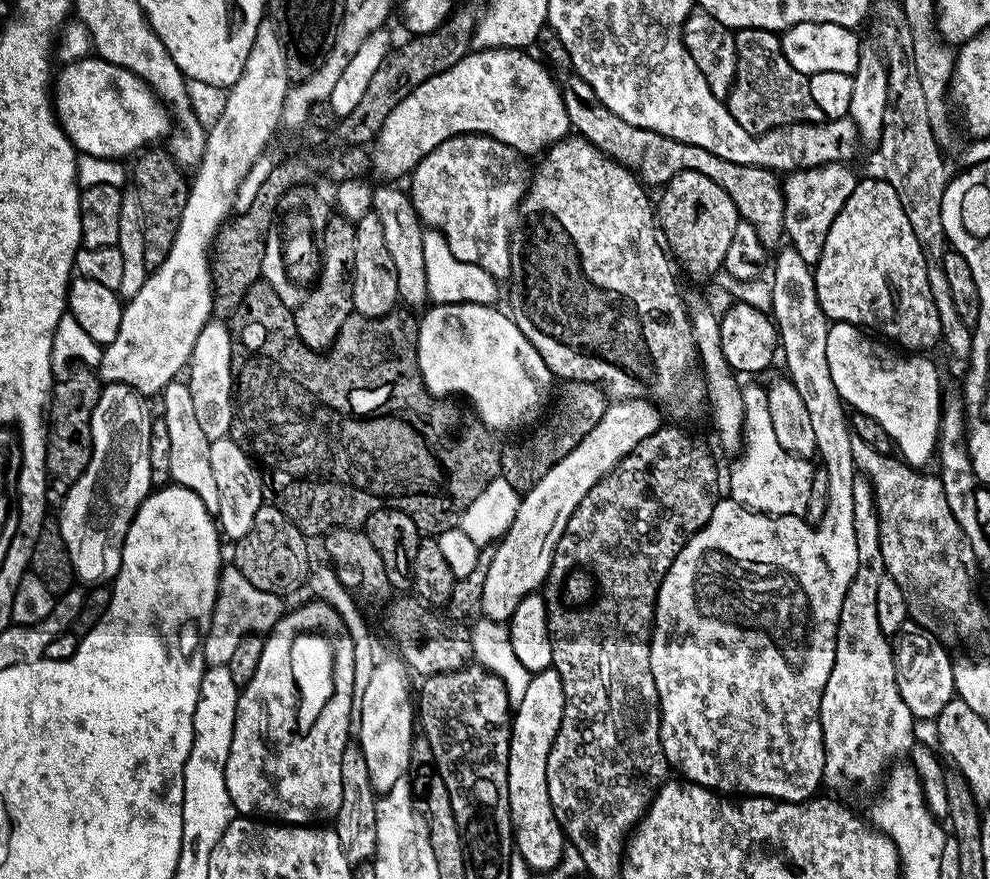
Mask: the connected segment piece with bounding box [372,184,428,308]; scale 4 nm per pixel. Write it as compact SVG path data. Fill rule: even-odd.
M385 184L377 185L372 192L372 211L382 224L386 247L389 248L390 258L393 259L397 271L398 292L400 300L408 303L409 307L420 305L428 300L426 286L426 264L423 257L424 226L412 204L411 197L396 188L398 186Z

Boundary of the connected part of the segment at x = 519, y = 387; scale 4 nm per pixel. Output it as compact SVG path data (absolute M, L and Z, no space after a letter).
M437 304L429 307L429 309L429 312L424 317L421 315L418 320L416 353L418 354L420 373L424 379L424 387L428 389L430 395L433 398L460 398L456 396L465 396L469 400L467 403L471 405L476 415L480 417L480 420L496 434L501 434L500 432L506 431L507 428L525 427L524 429L527 429L529 426L535 425L545 415L546 409L549 407L550 397L554 392L554 384L552 388L554 377L550 369L546 366L546 362L542 362L542 354L524 337L522 330L518 330L518 326L512 321L511 315L507 311L499 312L499 307L491 304Z

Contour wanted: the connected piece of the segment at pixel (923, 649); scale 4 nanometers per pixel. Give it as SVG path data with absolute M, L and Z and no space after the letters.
M905 622L897 630L895 636L891 637L890 643L892 645L892 657L894 658L894 674L898 678L898 694L902 694L902 702L906 702L906 706L910 706L910 714L917 721L935 721L936 717L942 714L944 707L956 696L954 670L952 669L953 657L948 657L947 650L943 648L945 645L937 637L924 629L922 625L911 622Z

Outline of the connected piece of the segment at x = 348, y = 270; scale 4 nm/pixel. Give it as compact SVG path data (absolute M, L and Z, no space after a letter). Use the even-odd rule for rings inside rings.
M332 214L322 239L319 241L320 272L304 301L294 309L296 334L312 352L323 353L331 348L338 334L344 330L348 316L353 315L352 275L354 274L354 253L356 225L339 214Z

